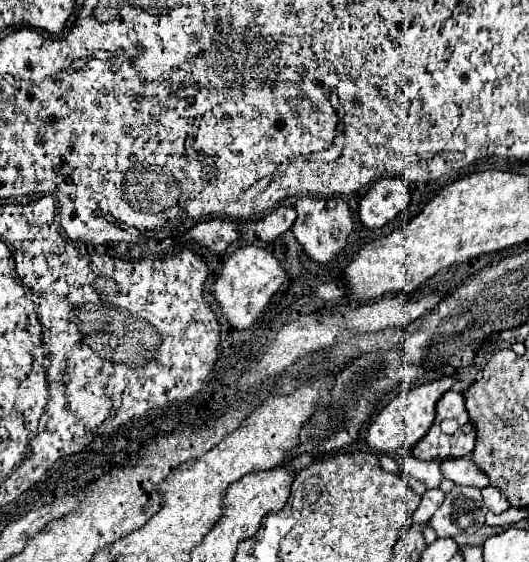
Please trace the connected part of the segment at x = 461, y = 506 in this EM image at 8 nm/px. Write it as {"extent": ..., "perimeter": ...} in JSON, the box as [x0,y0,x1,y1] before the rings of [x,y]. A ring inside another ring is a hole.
{"extent":[430,486,486,538],"perimeter":[[[454,486],[444,504],[432,516],[430,526],[440,538],[460,538],[472,536],[484,526],[486,504],[476,486]]]}

